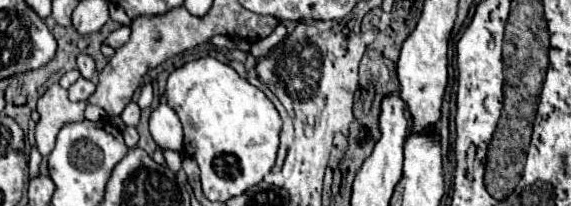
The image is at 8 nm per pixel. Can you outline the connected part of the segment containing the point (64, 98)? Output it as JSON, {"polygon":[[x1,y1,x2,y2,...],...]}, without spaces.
{"polygon":[[50,85,46,93,38,99,40,121,36,123,36,147,42,155,48,155,54,149,56,135,62,125,84,121,86,101,72,103,66,89,60,85]]}

